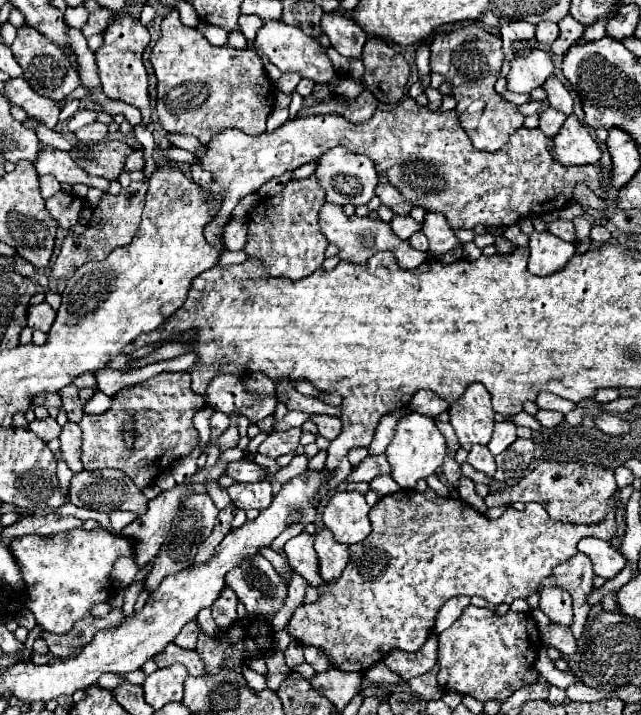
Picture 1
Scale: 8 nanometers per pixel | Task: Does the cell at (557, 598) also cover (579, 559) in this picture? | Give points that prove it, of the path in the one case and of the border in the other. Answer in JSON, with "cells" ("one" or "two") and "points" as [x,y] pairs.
{"cells":"two","points":[[551,577],[555,578],[555,581],[557,582],[558,586],[561,586],[564,590],[567,590],[572,595],[573,624],[569,627]]}

